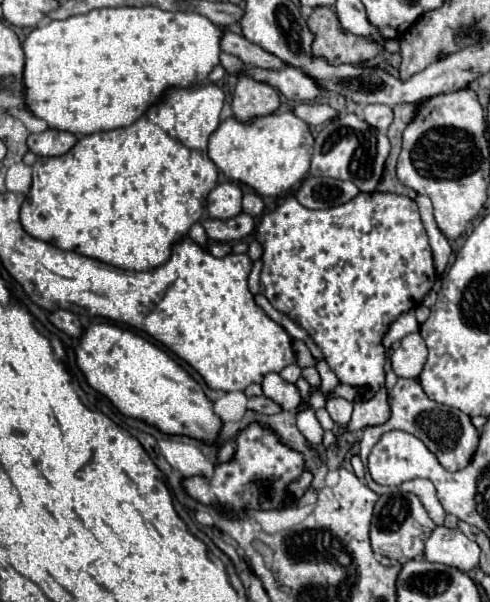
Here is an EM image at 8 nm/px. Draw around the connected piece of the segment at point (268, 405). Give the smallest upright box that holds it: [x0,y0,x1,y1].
[247,396,281,414]

